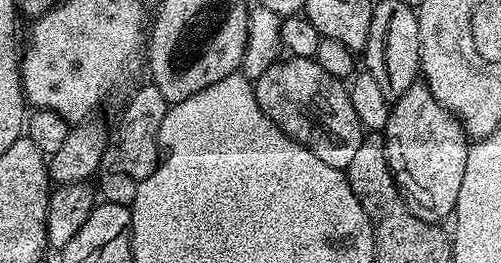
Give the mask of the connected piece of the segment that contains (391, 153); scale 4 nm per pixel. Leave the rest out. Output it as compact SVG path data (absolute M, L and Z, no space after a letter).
M417 82L409 90L405 90L405 94L401 94L401 98L399 100L394 101L394 103L390 105L390 116L385 129L385 143L387 146L387 163L391 165L392 169L394 169L396 173L402 174L402 172L404 172L404 174L411 179L407 184L408 189L406 188L405 196L412 209L414 209L415 216L422 220L429 220L432 222L443 222L443 219L445 219L446 216L448 219L448 217L450 217L455 211L455 207L457 206L457 193L461 191L461 181L465 179L469 137L467 131L463 129L463 123L460 122L459 119L457 119L454 114L435 97L434 93L431 92L431 89L427 87L426 83Z

